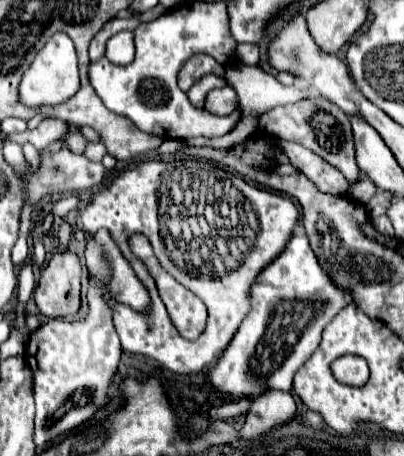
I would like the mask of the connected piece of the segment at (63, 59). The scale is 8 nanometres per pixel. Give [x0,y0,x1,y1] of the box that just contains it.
[20,32,80,108]

